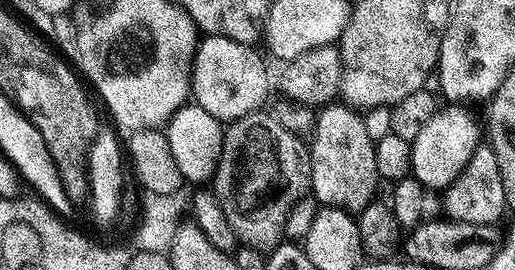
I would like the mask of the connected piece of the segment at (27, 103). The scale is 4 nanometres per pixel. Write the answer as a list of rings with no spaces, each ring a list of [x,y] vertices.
[[[23,66],[18,75],[17,108],[30,119],[32,125],[40,131],[47,143],[48,153],[59,171],[64,193],[73,201],[85,200],[90,194],[90,183],[87,175],[87,163],[90,149],[95,142],[94,134],[98,131],[98,119],[94,116],[95,108],[91,104],[81,107],[74,99],[60,89],[53,81],[47,81],[49,71]]]

